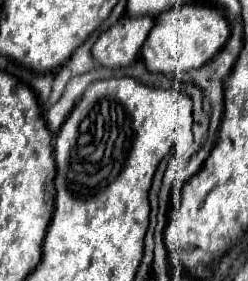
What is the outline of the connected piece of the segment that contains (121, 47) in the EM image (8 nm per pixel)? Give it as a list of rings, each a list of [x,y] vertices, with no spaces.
[[[122,16],[112,28],[100,34],[92,46],[92,56],[106,68],[120,68],[132,64],[140,56],[142,42],[150,34],[154,20],[150,16],[130,18]]]

